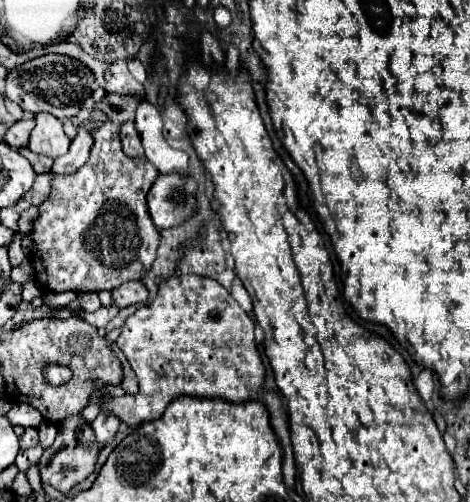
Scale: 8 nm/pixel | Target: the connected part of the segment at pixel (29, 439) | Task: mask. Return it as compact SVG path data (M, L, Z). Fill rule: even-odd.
M26 428L26 432L20 436L20 448L32 448L38 444L38 430Z

